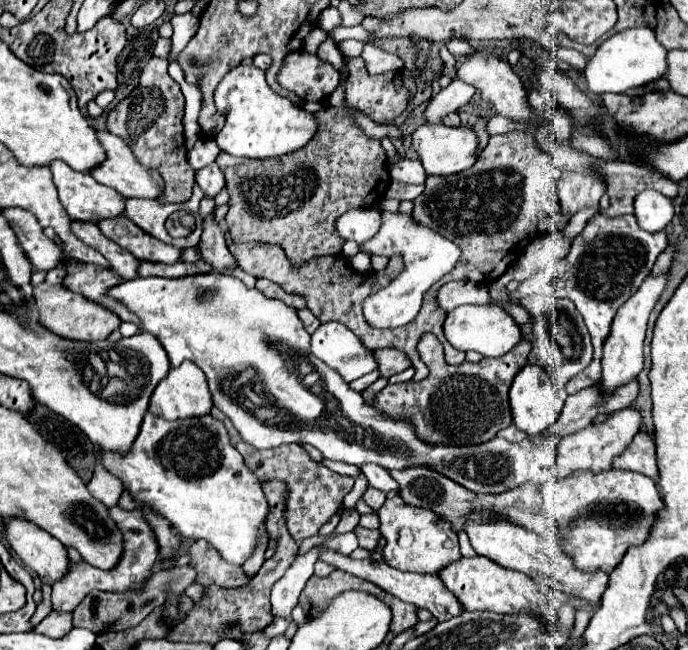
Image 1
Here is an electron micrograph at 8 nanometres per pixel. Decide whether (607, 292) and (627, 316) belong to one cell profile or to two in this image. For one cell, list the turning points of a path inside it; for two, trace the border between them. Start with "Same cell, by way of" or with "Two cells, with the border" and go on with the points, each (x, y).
Two cells, with the border (600, 382), (603, 344), (610, 334), (614, 317), (618, 309), (640, 288), (644, 279), (651, 274)

